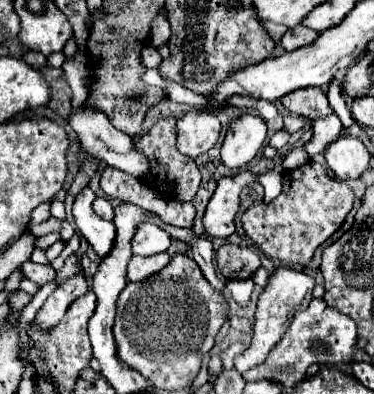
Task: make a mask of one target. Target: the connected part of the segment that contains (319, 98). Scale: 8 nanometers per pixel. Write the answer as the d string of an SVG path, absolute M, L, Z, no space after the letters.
M304 87L302 91L292 91L282 99L282 105L290 113L296 113L308 119L318 119L334 113L326 93L320 87Z

